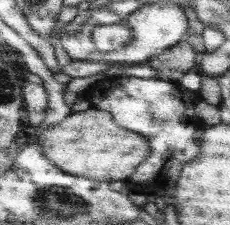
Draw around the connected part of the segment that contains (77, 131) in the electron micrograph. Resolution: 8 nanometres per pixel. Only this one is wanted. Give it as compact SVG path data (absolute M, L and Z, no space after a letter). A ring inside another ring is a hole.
M87 109L83 112L71 112L59 123L47 128L34 137L43 156L51 160L59 170L71 172L73 176L87 176L93 180L122 180L127 178L133 168L147 158L147 142L135 134L127 132L113 124L107 112Z

